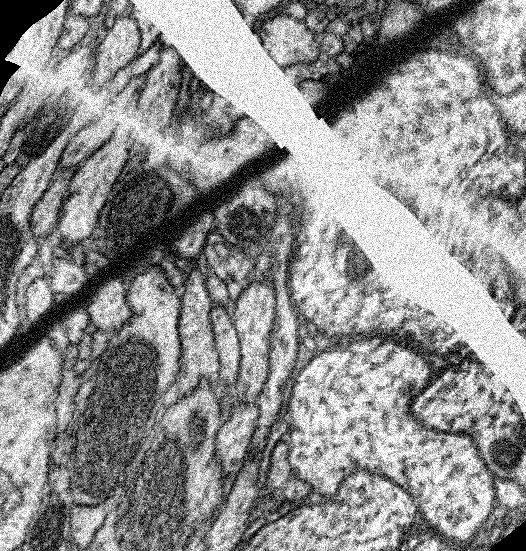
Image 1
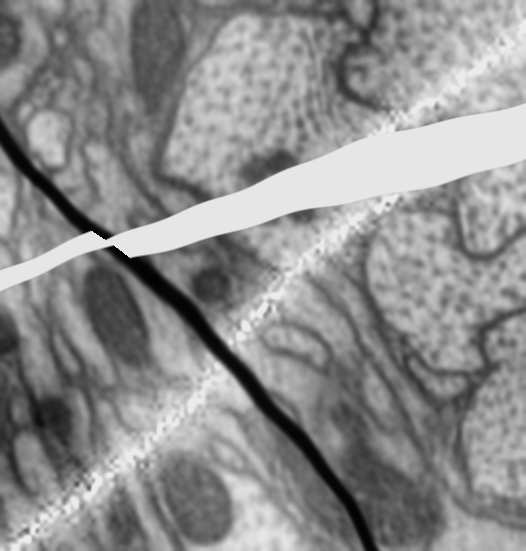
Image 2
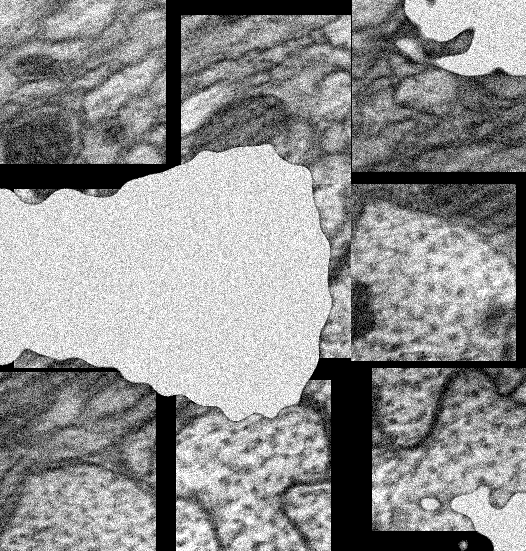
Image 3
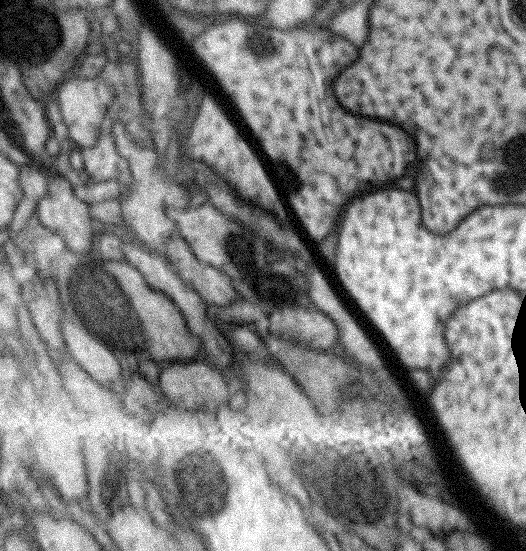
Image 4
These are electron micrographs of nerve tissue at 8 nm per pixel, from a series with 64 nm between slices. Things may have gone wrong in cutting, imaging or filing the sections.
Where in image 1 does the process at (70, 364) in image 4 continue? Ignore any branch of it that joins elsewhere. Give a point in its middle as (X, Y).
(39, 299)

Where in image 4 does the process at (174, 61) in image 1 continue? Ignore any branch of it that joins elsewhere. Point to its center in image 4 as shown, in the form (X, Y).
(61, 212)

